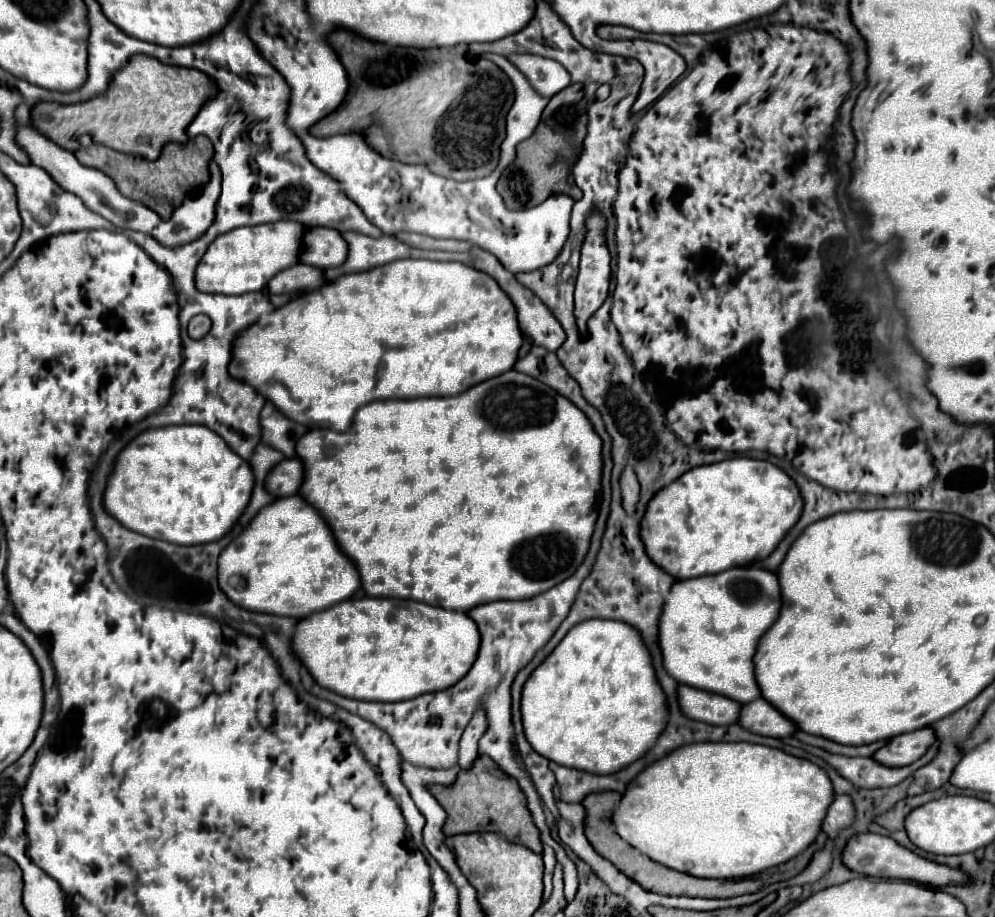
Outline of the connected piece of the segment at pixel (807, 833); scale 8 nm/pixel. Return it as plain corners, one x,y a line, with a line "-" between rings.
691,743
691,745
683,745
677,751
671,751
669,755
657,759
655,763
647,765
647,769
643,769
629,785
627,791
623,793
621,801
617,803
617,807
613,809
613,817
611,823
615,827
615,833
625,839
631,847
635,847
637,851
641,851
643,855
647,855
651,861
655,863
663,863
669,869
675,869
679,873
687,873
693,877
707,877
707,879
735,879
735,877
749,877
755,875
763,869
775,867
779,863
789,861
791,857
795,857
797,853
801,853
821,831
821,821
827,813
829,803
833,801
833,787
831,781
827,777
827,773
823,769
819,769
817,765
813,765
811,761
805,759
797,759
793,755
787,755
779,749
771,749
765,745
753,745
753,743

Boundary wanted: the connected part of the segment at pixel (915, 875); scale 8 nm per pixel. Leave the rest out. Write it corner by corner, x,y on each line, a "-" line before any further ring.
857,833
857,835
853,835
847,841
841,857
843,857
845,867
849,867
855,873
867,875
867,877
911,879
911,881
921,881
921,883
935,883
935,887
947,885
947,883
959,883
959,879
963,879
961,871
955,871
951,867
927,861
927,859
915,855
913,851
897,845
891,837
877,835
877,833

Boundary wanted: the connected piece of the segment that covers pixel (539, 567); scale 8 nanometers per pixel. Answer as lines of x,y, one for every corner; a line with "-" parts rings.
507,371
493,379
487,379
459,395
451,397
423,397
373,401
363,405
347,431
311,429
297,441
297,457
305,465
305,477
299,495
319,511
325,523
331,527
339,549
355,563
361,587
371,597
395,597
413,599
429,605
437,605
453,611
469,611
477,605
497,599
531,599
539,591
547,591
571,577
583,555
587,553
593,527
597,521
597,493
601,489
601,439
593,431
589,419
563,399
557,391
551,391
545,383
531,379
519,371

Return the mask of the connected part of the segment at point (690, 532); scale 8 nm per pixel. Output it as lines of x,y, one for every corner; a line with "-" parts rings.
733,457
711,465
699,465
683,473
675,483
663,487
647,503
645,515
641,519
641,541
647,555
659,563
675,579
689,579
701,575
721,573
737,565
749,565
765,559
785,533
799,519
801,499
795,481
769,461
757,461
749,457

